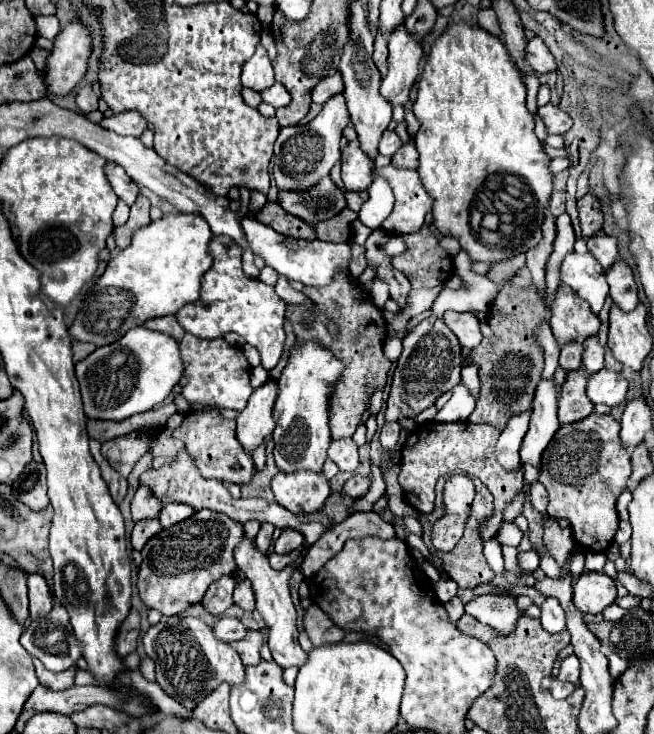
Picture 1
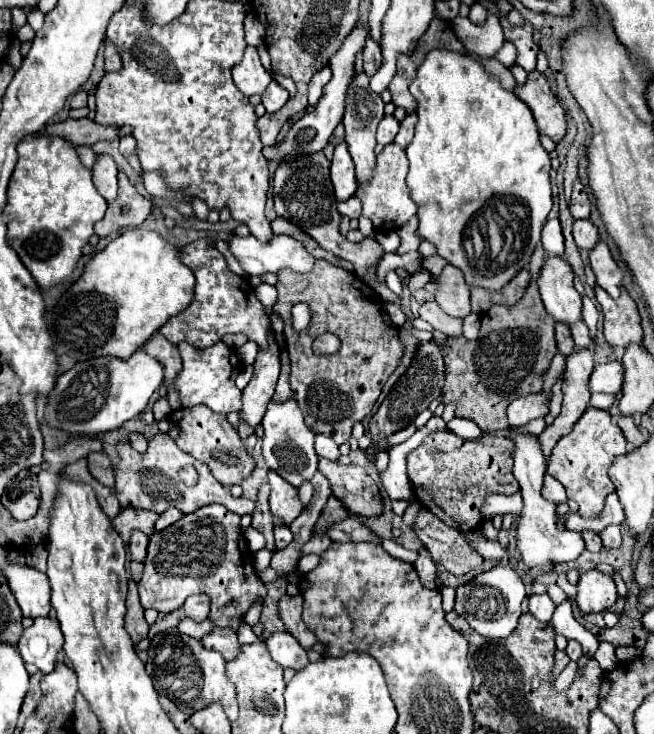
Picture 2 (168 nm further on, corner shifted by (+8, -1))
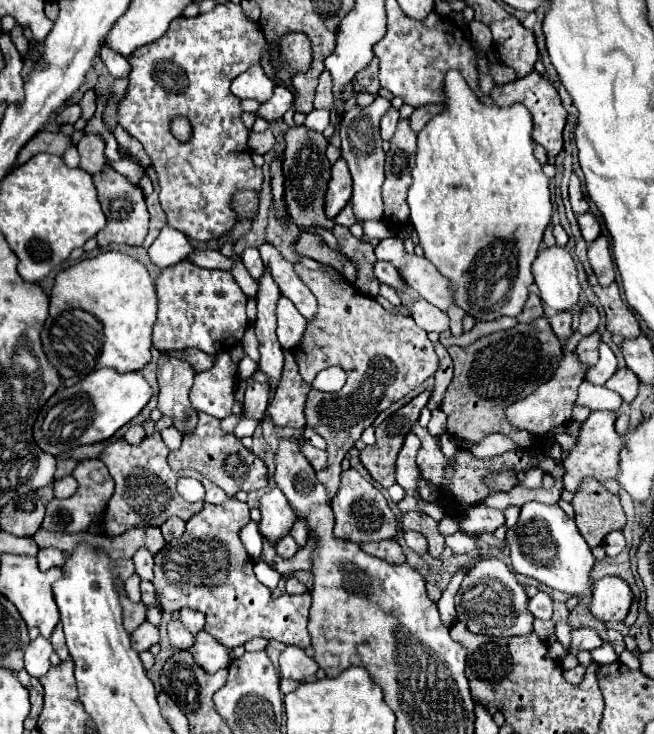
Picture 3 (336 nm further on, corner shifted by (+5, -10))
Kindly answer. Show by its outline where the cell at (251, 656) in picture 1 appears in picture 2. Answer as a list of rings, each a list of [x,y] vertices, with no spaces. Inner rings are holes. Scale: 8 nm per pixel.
[[[222,627],[222,629],[214,629],[210,635],[206,635],[202,639],[202,645],[206,649],[214,649],[214,651],[220,651],[224,655],[226,661],[230,659],[236,659],[242,645],[238,643],[238,637],[236,637],[236,631],[230,629],[230,627]]]

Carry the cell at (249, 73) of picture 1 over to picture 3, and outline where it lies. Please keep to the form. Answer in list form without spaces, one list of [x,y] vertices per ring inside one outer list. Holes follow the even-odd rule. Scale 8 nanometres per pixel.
[[[251,66],[247,72],[239,74],[231,84],[231,92],[237,98],[241,98],[241,100],[251,98],[257,102],[269,100],[273,94],[273,88],[275,88],[275,82],[265,76],[261,66]]]

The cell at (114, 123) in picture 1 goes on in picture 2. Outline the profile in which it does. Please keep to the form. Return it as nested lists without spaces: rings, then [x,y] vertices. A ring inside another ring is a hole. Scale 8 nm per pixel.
[[[66,119],[64,123],[42,129],[46,135],[64,137],[72,145],[92,145],[98,141],[118,141],[120,129],[114,125],[100,125],[92,119]]]

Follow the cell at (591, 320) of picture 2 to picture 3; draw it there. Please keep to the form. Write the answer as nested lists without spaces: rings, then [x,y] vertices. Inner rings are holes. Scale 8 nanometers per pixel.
[[[607,344],[599,346],[599,354],[601,354],[599,362],[587,370],[585,382],[591,382],[595,386],[605,386],[605,382],[617,372],[617,358]]]

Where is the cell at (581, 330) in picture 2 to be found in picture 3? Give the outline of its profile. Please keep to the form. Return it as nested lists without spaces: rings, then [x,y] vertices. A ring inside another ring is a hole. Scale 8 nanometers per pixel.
[[[587,304],[583,310],[581,310],[581,318],[579,318],[579,332],[583,336],[591,334],[597,330],[597,324],[599,324],[599,312],[593,304]]]

